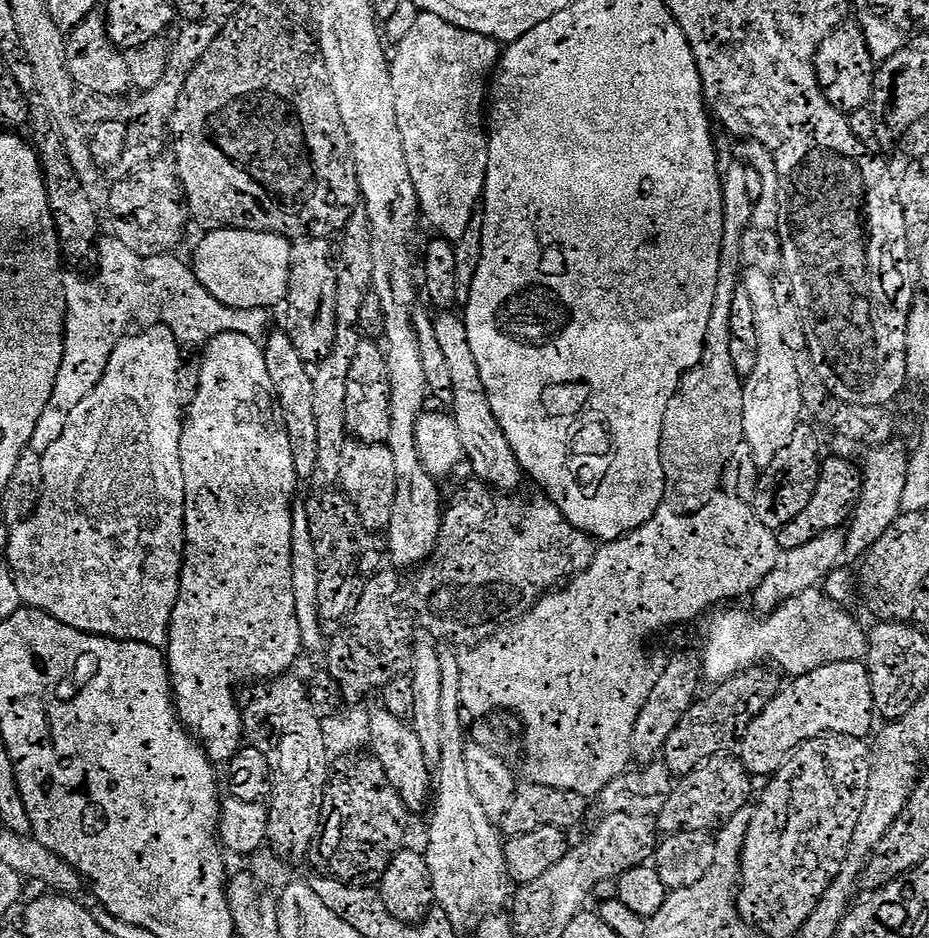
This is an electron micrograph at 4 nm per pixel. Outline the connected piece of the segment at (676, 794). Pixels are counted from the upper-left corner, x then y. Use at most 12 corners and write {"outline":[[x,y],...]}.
{"outline":[[738,760],[708,761],[667,793],[661,833],[712,828],[752,790]]}

